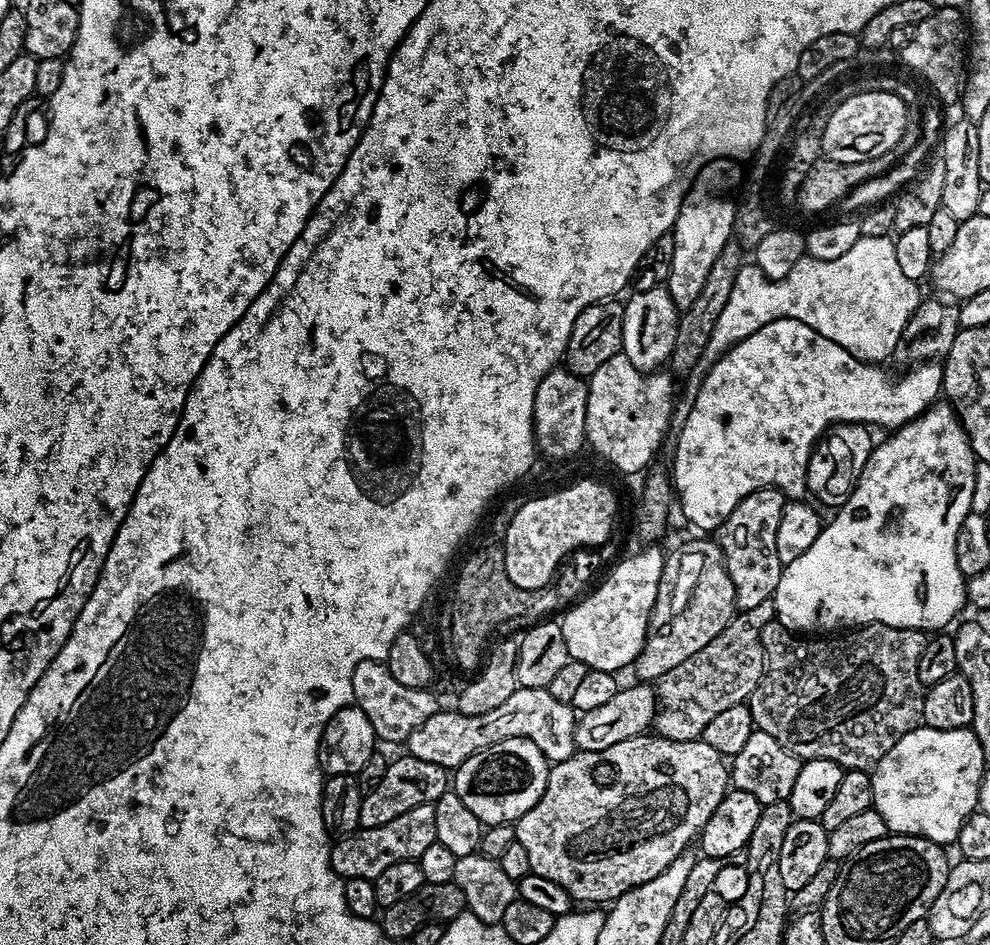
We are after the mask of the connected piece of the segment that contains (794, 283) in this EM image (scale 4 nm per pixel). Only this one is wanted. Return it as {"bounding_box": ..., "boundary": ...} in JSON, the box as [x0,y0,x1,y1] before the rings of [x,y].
{"bounding_box":[668,235,918,440],"boundary":[[[891,235],[870,238],[861,236],[846,254],[829,260],[805,258],[781,280],[767,280],[755,262],[745,262],[734,278],[730,298],[718,317],[717,325],[710,334],[710,341],[698,358],[693,369],[685,373],[684,388],[677,393],[672,403],[671,422],[668,427],[669,439],[675,440],[690,413],[694,410],[695,399],[700,396],[706,374],[728,349],[742,338],[762,330],[775,320],[797,320],[838,342],[854,358],[869,364],[880,364],[896,351],[902,330],[914,314],[918,303],[917,281],[906,278],[898,267],[894,255],[895,239]]]}

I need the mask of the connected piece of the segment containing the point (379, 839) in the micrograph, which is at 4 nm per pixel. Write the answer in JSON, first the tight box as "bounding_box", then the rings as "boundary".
{"bounding_box":[332,804,436,881],"boundary":[[[434,804],[414,806],[414,810],[406,810],[406,814],[398,814],[398,818],[386,822],[386,826],[373,828],[357,828],[339,837],[340,841],[332,844],[332,870],[335,875],[349,880],[350,878],[366,878],[373,881],[382,874],[382,870],[394,866],[394,862],[419,860],[430,845],[436,843],[434,830]]]}

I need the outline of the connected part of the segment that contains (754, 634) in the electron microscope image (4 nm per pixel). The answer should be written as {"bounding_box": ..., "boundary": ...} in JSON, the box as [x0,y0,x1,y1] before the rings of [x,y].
{"bounding_box":[654,600,776,740],"boundary":[[[772,600],[758,602],[754,610],[740,610],[731,622],[698,654],[686,658],[682,666],[670,670],[655,681],[654,691],[658,701],[654,732],[667,740],[699,740],[706,726],[722,714],[722,710],[743,704],[764,677],[766,650],[762,646],[762,630],[766,622],[776,619],[776,605]]]}

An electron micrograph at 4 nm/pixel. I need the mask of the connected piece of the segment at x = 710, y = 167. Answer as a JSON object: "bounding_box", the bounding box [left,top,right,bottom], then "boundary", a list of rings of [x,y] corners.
{"bounding_box":[666,159,742,310],"boundary":[[[735,159],[711,160],[696,176],[694,183],[688,185],[688,193],[684,196],[684,205],[672,227],[674,238],[674,258],[670,266],[670,274],[666,287],[670,298],[674,298],[676,307],[683,310],[698,298],[702,285],[706,282],[706,274],[710,274],[710,266],[714,266],[714,258],[722,254],[722,246],[726,246],[734,236],[736,205],[733,203],[741,191],[742,168]]]}

